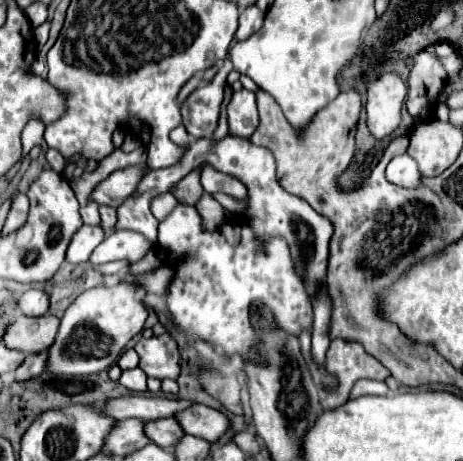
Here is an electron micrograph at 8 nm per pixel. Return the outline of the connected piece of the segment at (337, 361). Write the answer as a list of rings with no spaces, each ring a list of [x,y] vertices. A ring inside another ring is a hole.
[[[339,338],[333,340],[329,346],[325,366],[339,378],[339,390],[325,392],[323,408],[337,408],[345,404],[349,390],[357,380],[385,380],[389,376],[387,368],[377,358],[365,354],[361,344],[345,342]]]

